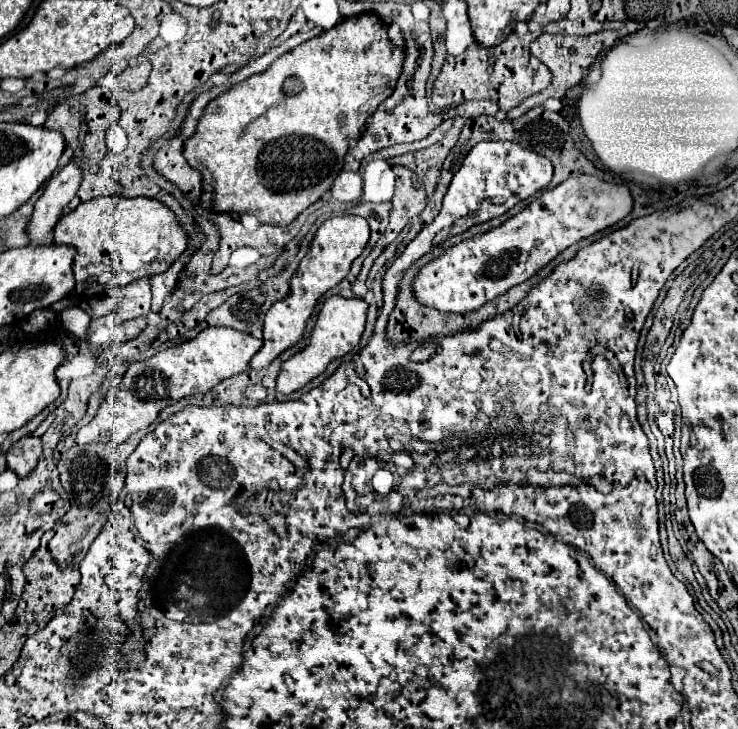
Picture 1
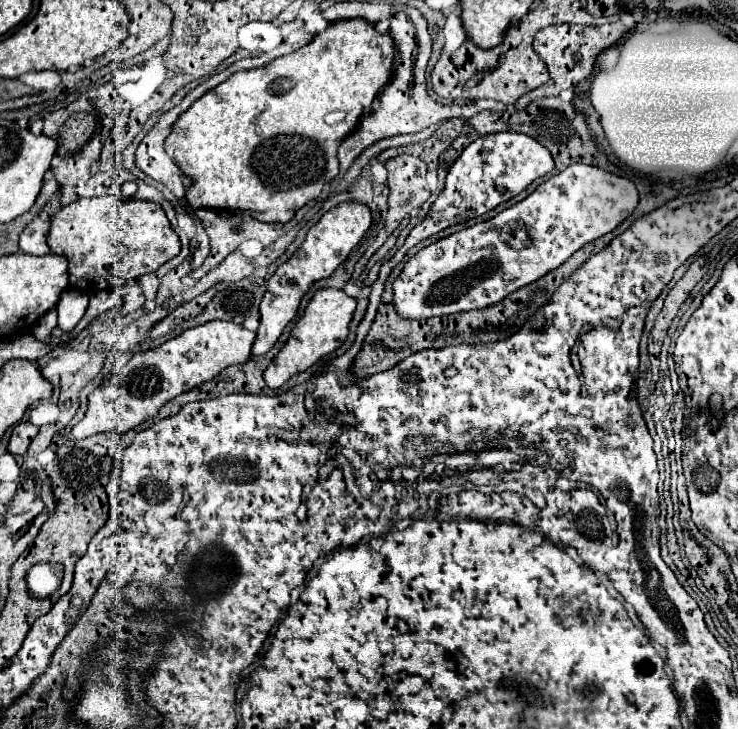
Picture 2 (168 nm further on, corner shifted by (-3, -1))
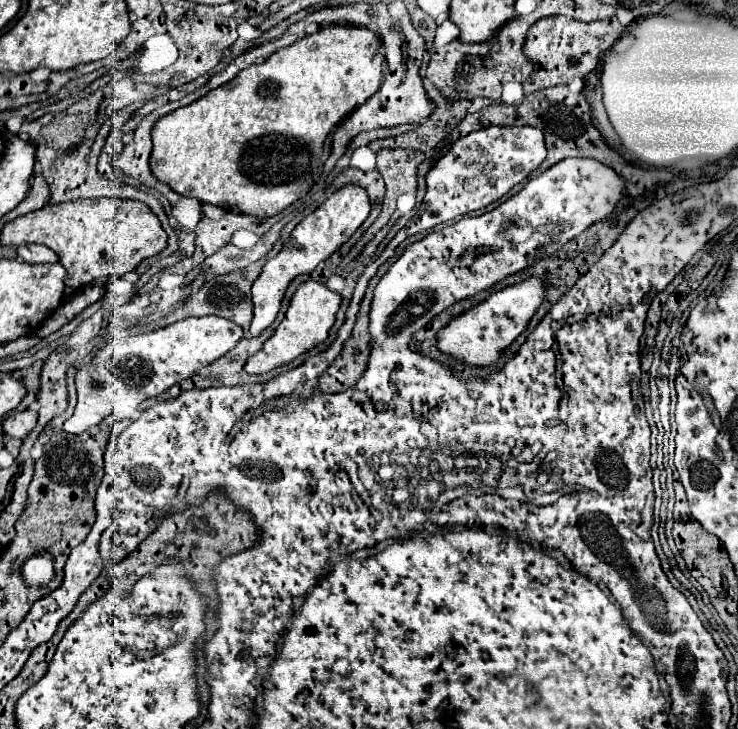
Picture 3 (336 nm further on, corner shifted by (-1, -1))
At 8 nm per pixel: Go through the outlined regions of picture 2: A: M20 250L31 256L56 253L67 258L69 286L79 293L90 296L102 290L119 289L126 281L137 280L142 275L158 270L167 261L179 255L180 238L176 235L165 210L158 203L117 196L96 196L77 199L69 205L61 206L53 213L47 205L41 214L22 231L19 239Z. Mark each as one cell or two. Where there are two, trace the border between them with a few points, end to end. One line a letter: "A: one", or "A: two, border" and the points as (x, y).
A: two, border (54, 213), (49, 219), (49, 228), (46, 235), (46, 242), (52, 252)

